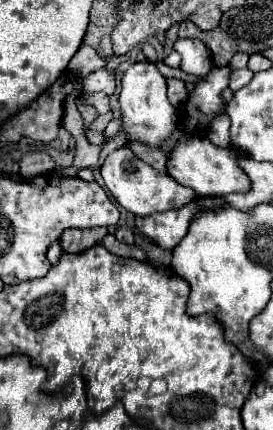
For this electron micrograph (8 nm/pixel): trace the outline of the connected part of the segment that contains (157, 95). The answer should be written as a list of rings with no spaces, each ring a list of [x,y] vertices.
[[[136,61],[128,67],[122,77],[120,91],[120,109],[122,109],[122,127],[128,133],[128,139],[136,139],[148,145],[160,145],[176,129],[176,109],[166,97],[166,79],[152,61]]]

